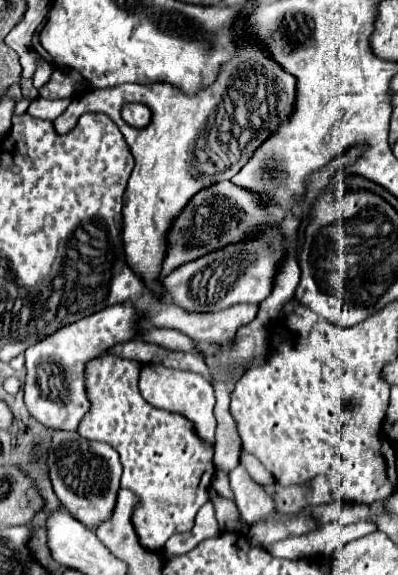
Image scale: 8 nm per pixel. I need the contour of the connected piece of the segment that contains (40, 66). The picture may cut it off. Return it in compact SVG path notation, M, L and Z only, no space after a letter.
M38 61L36 63L36 71L34 71L34 87L36 89L40 89L50 77L52 77L52 71L54 71L54 67L50 65L50 63L44 63L44 61Z

